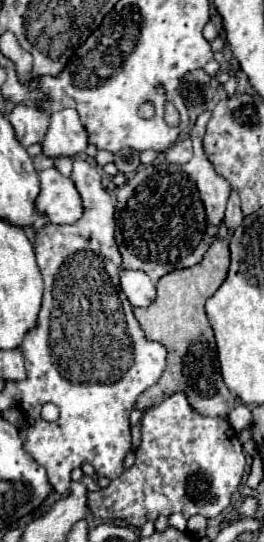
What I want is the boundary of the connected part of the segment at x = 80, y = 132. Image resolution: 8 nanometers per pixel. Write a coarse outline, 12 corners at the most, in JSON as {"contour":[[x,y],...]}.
{"contour":[[76,109],[52,113],[42,151],[74,157],[88,147]]}

